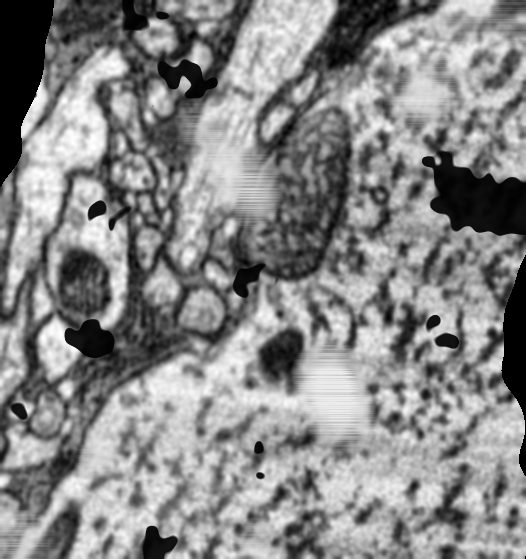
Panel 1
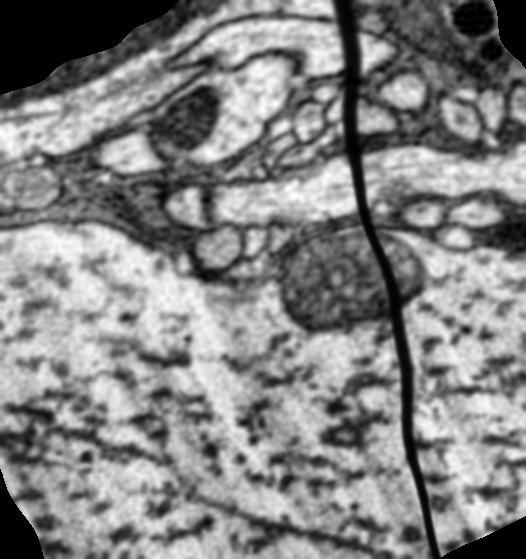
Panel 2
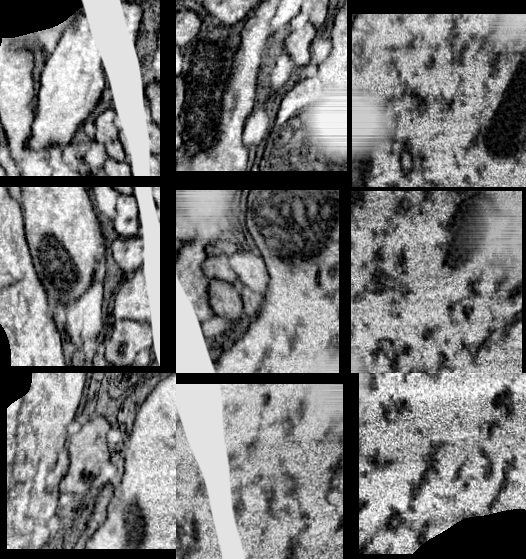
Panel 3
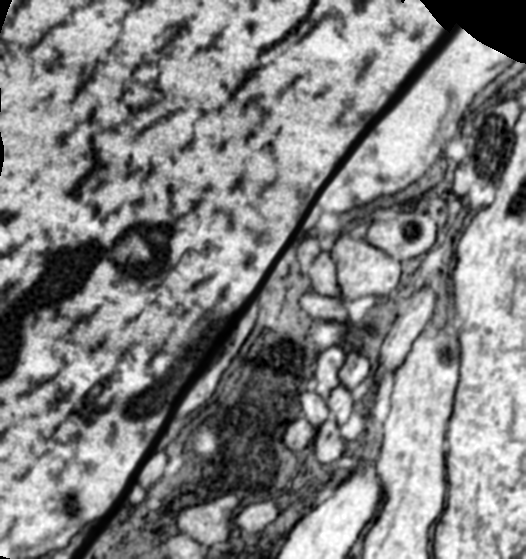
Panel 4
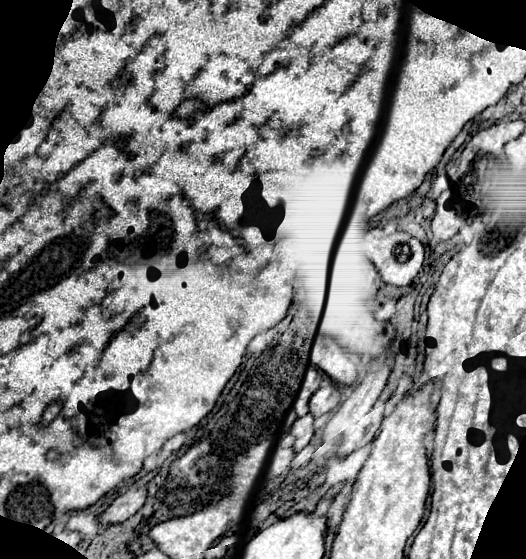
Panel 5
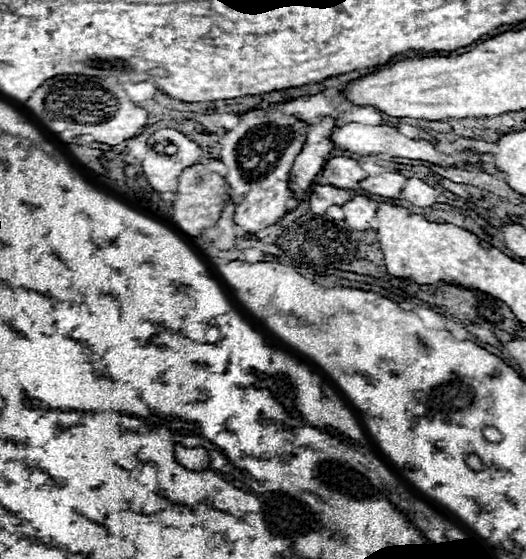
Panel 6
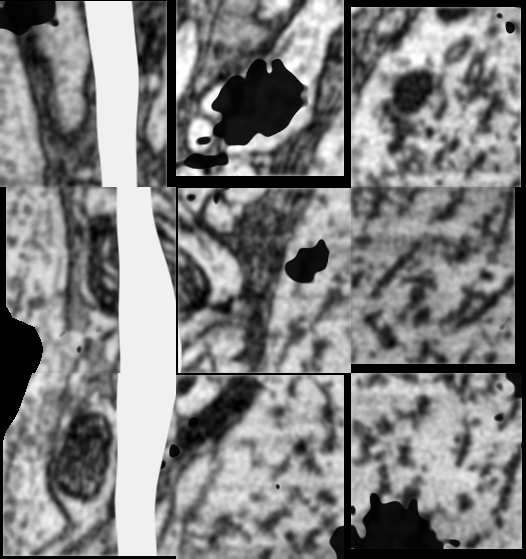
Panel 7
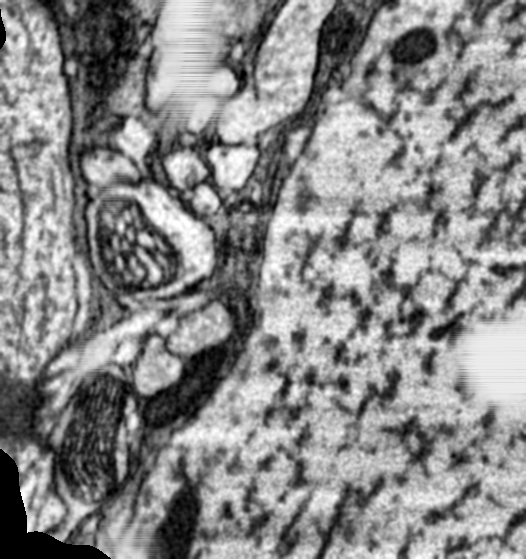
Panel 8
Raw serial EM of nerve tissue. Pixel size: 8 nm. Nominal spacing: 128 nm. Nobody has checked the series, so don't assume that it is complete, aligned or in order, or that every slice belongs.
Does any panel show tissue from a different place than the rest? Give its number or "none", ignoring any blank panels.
none

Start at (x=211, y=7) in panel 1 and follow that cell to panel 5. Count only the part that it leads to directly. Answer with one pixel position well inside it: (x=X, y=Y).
(x=185, y=539)

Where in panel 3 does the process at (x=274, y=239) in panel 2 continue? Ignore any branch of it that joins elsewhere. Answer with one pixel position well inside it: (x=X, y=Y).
(x=223, y=247)

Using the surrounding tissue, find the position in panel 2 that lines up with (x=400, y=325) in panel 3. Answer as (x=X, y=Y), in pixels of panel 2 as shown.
(x=273, y=407)

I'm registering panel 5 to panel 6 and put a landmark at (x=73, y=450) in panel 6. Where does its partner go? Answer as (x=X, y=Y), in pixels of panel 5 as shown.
(x=172, y=39)

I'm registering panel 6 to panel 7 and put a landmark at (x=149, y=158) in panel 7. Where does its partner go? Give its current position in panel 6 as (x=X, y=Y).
(x=379, y=139)

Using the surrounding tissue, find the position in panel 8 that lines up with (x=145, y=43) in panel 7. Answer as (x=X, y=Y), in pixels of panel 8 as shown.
(x=135, y=25)

